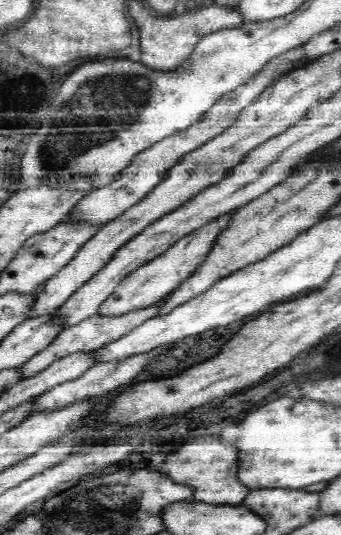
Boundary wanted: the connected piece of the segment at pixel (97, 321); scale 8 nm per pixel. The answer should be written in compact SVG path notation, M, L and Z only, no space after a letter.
M172 293L167 294L166 297L159 299L152 305L146 306L139 310L131 310L125 314L107 315L102 314L100 311L86 318L84 321L78 322L78 325L69 326L62 330L48 347L38 352L32 359L29 359L24 364L24 370L21 372L22 380L32 377L39 371L45 370L50 364L54 363L61 357L66 357L71 353L87 352L90 350L96 350L106 344L116 341L119 337L130 333L135 327L138 327L143 321L154 317L156 313L159 313L164 305L168 302L168 297Z

